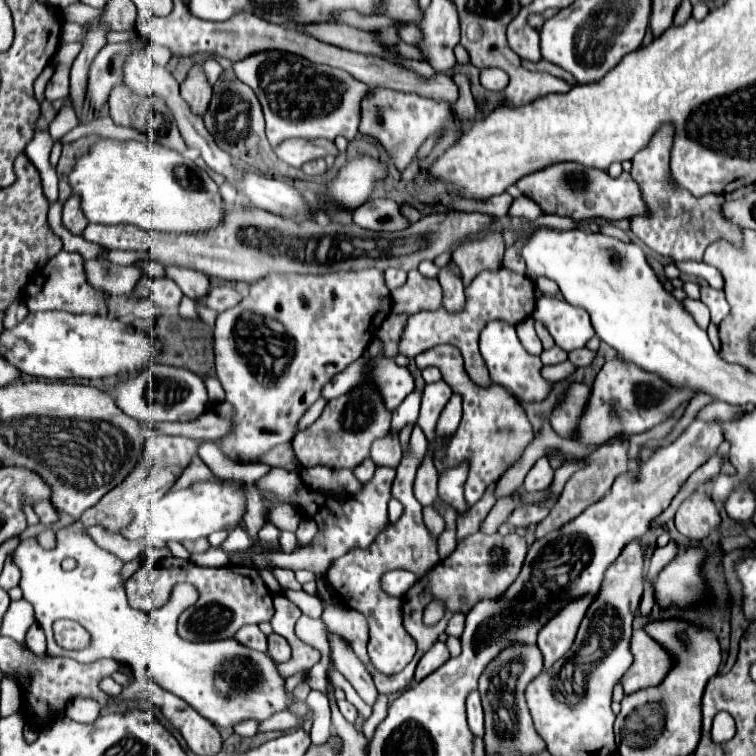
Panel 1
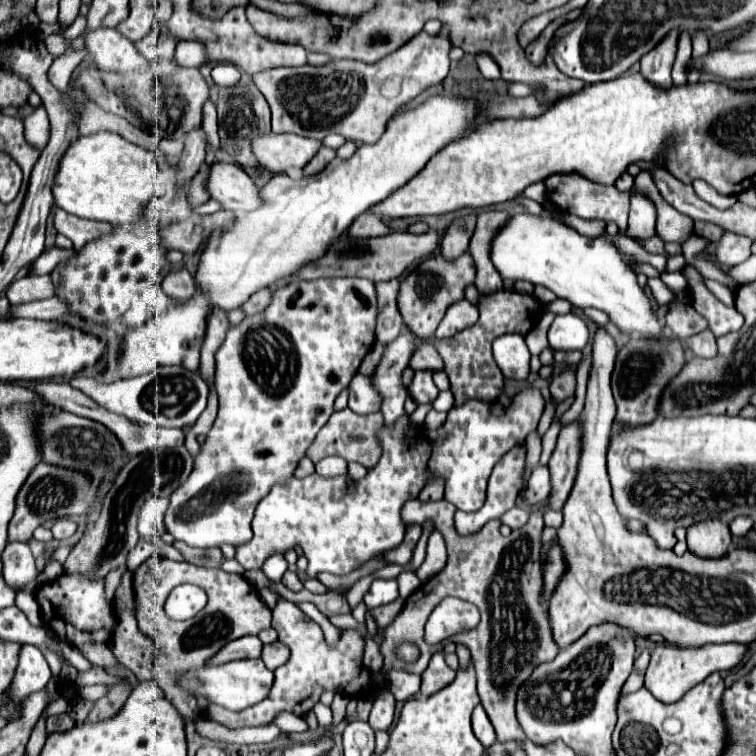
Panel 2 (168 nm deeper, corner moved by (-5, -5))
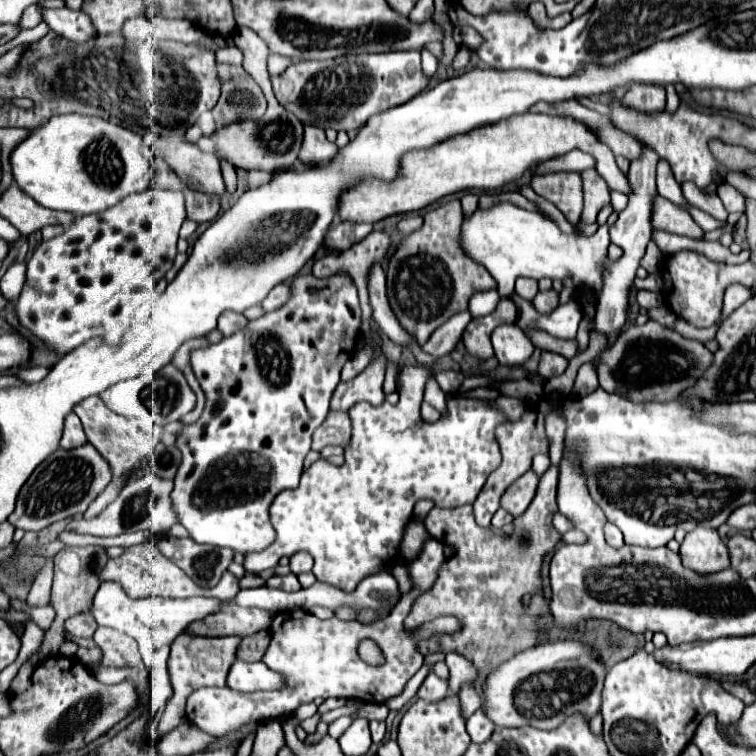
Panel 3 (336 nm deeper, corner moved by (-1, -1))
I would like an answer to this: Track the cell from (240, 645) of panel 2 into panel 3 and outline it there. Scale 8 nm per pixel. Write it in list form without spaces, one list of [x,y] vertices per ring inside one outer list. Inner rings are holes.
[[[181,633],[173,645],[171,645],[171,655],[169,655],[169,675],[171,675],[171,685],[173,685],[173,697],[161,711],[161,715],[153,721],[149,733],[151,737],[163,737],[169,733],[173,727],[185,721],[185,701],[187,697],[199,689],[199,687],[225,687],[225,677],[233,661],[237,659],[237,649],[241,645],[241,637],[195,637],[195,635],[185,635]]]

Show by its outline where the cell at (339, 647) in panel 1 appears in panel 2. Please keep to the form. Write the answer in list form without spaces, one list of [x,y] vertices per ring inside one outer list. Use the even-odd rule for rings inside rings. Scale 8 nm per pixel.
[[[383,691],[371,709],[369,715],[369,725],[375,731],[389,731],[391,723],[393,723],[393,711],[395,711],[395,697],[391,691]]]

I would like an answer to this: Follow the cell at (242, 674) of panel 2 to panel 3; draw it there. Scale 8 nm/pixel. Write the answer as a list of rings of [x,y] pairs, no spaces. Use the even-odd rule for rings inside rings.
[[[237,659],[227,675],[227,687],[239,693],[269,691],[269,689],[277,689],[279,685],[281,685],[279,673],[271,671],[263,661],[247,663]]]

